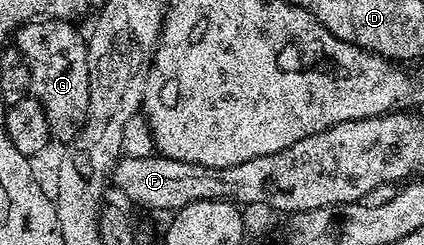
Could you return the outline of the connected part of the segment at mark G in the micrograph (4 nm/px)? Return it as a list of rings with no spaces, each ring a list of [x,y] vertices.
[[[35,18],[16,33],[16,47],[22,51],[30,71],[30,92],[44,106],[50,135],[69,142],[85,126],[88,114],[88,58],[84,36],[69,20]]]

